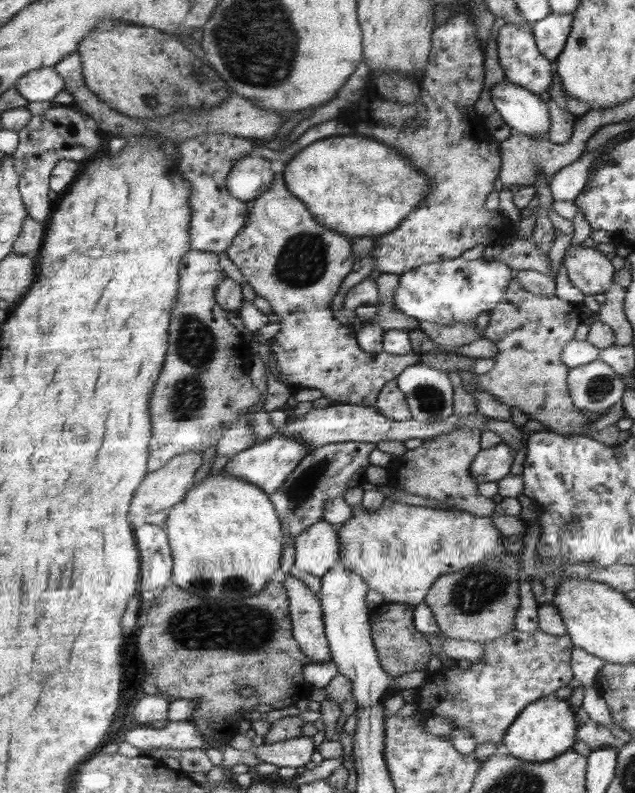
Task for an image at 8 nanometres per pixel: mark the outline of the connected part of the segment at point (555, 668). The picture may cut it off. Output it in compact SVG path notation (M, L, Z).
M538 628L533 632L510 630L501 638L483 642L484 658L481 662L473 662L468 669L459 667L444 668L429 673L421 686L417 687L415 704L418 714L423 717L443 715L447 717L455 729L465 729L473 735L477 746L482 742L492 742L501 748L503 736L510 724L521 714L524 707L545 696L554 695L555 691L567 685L573 678L571 669L571 652L573 641L565 633L563 636L551 636Z

